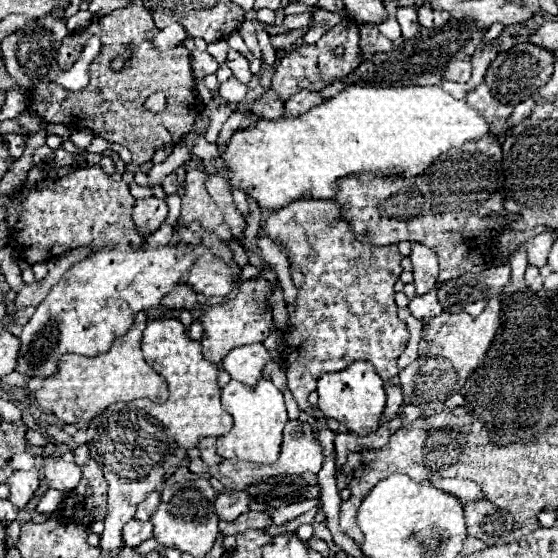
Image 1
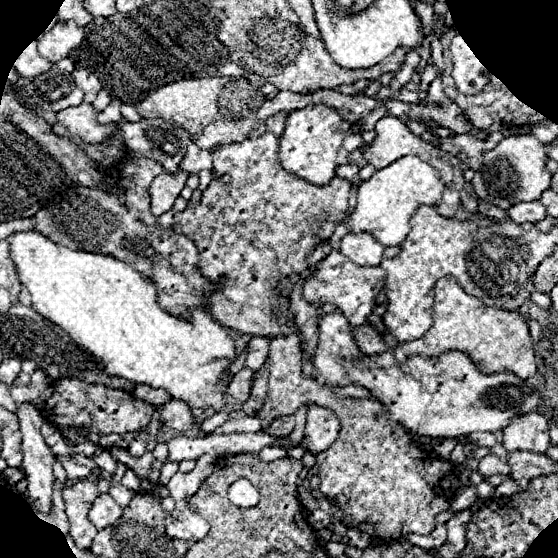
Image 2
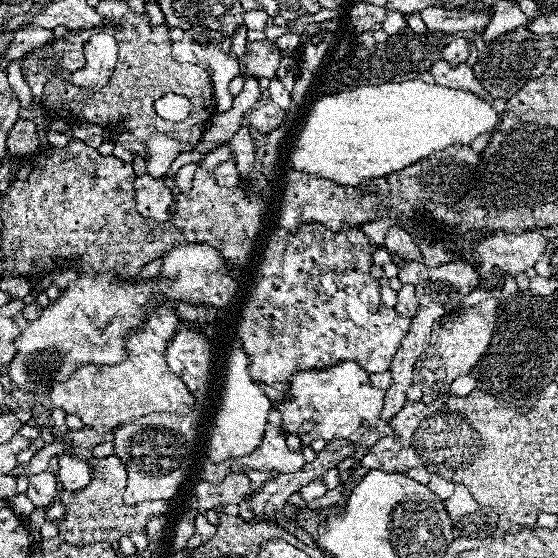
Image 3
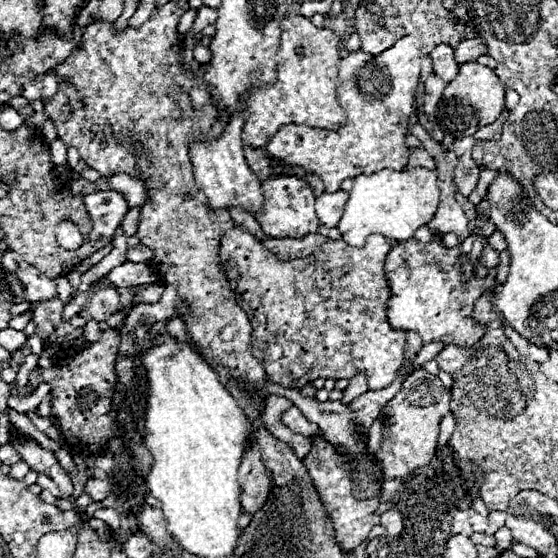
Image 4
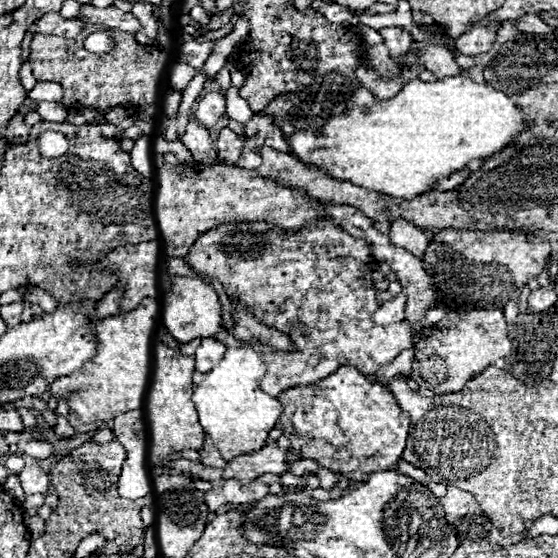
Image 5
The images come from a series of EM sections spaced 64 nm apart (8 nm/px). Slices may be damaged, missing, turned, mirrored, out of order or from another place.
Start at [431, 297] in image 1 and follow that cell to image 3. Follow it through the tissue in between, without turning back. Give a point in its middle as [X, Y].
[408, 304]

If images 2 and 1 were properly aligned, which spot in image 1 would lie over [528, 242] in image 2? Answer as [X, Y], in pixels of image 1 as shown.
[128, 480]

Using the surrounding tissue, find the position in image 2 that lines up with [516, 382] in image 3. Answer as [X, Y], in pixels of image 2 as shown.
[180, 32]

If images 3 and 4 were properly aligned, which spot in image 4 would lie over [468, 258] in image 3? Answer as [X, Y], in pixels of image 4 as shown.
[338, 471]

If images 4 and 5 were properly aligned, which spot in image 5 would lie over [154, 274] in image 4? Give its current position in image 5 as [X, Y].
[211, 165]

